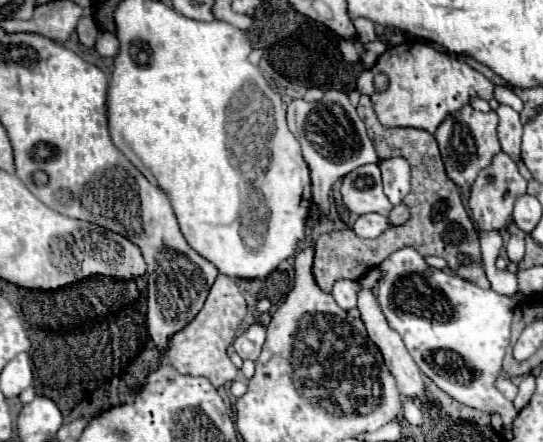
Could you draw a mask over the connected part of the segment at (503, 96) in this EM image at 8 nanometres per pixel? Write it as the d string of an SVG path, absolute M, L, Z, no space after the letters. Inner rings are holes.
M496 85L494 87L494 99L498 101L498 103L504 103L504 105L510 105L514 111L522 111L522 107L524 107L524 103L522 103L522 99L516 95L516 93L512 93L508 87L502 87L502 85Z

